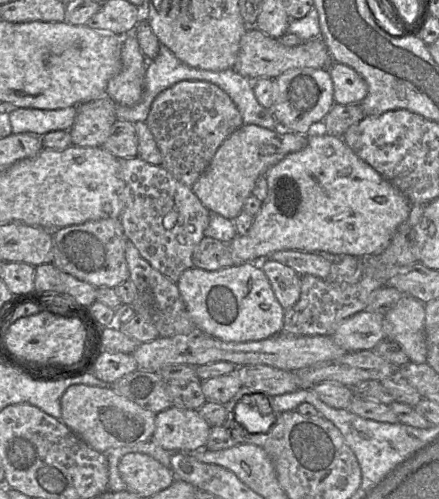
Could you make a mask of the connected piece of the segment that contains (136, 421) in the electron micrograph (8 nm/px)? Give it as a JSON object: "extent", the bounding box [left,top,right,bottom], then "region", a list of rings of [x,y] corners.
{"extent":[61,386,156,453],"region":[[[70,386],[61,397],[62,422],[92,449],[104,453],[112,448],[134,446],[152,439],[156,414],[120,395],[110,386]]]}

